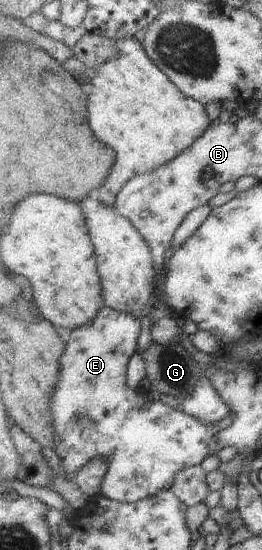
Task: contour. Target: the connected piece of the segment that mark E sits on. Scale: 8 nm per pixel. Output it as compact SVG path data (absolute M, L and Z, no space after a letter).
M105 306L100 309L100 313L98 313L98 316L92 323L65 333L66 352L62 355L62 360L60 361L62 371L60 371L60 379L58 379L58 385L56 385L56 391L54 391L54 395L52 395L52 403L50 403L52 421L54 421L54 425L50 425L50 427L54 427L54 433L56 433L56 439L54 439L54 441L56 441L56 447L54 447L54 451L58 459L60 459L62 474L68 477L74 476L74 471L79 472L89 464L90 461L94 461L94 459L106 459L104 495L110 497L110 499L118 499L120 502L138 502L146 497L153 497L166 489L170 489L174 486L178 473L182 473L182 471L188 469L188 467L201 466L210 455L216 455L216 453L221 450L215 435L210 435L207 425L198 421L196 417L192 417L180 409L173 409L162 403L162 401L152 401L151 398L148 399L148 397L144 397L142 393L138 393L138 389L130 388L126 385L128 363L130 363L130 357L136 353L138 348L138 337L140 337L140 329L142 329L142 327L140 327L140 325L142 325L140 320L138 317L133 317L130 313L121 313L120 311L115 311Z

